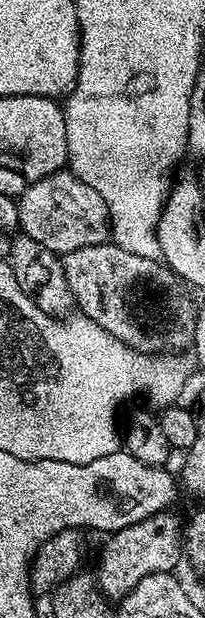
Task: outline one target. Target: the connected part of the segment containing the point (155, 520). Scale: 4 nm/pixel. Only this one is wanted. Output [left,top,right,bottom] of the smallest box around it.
[96,511,184,602]

